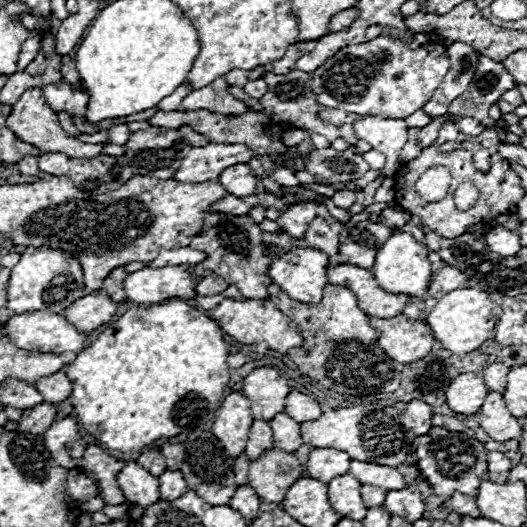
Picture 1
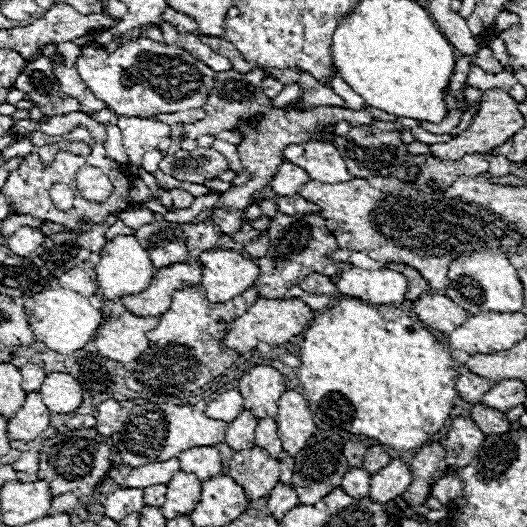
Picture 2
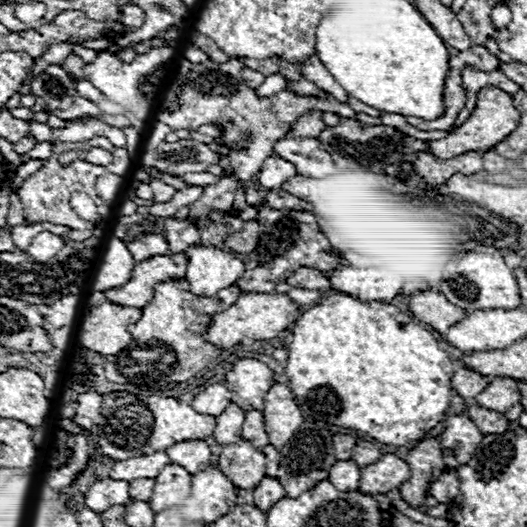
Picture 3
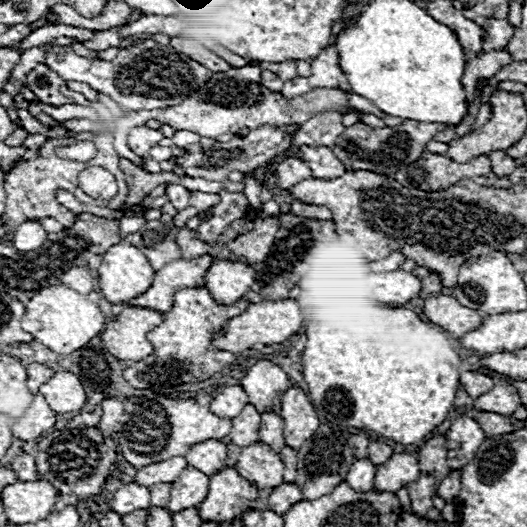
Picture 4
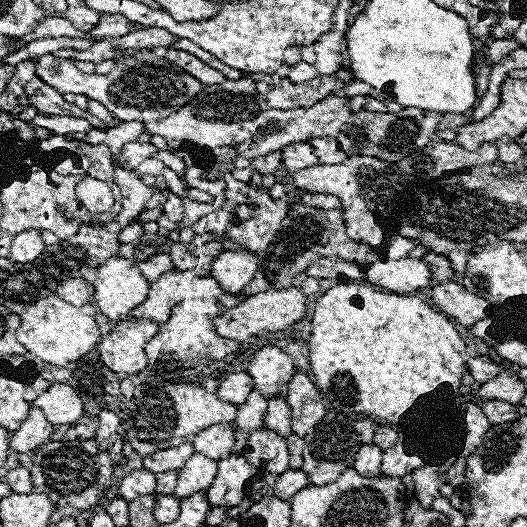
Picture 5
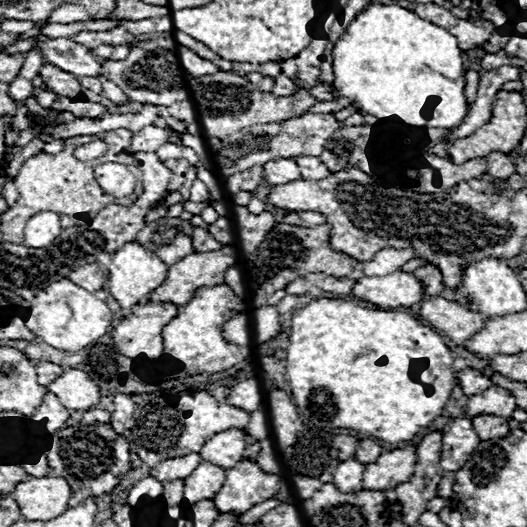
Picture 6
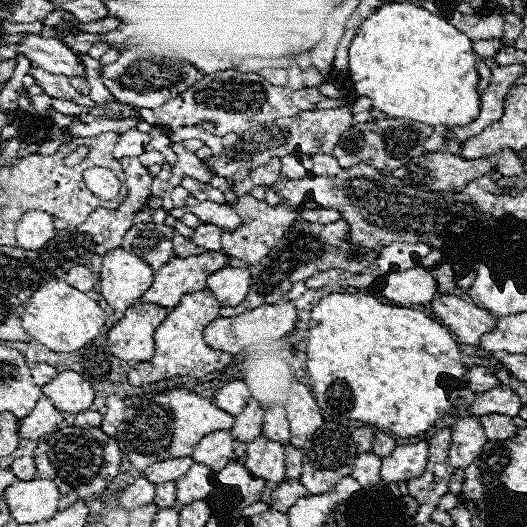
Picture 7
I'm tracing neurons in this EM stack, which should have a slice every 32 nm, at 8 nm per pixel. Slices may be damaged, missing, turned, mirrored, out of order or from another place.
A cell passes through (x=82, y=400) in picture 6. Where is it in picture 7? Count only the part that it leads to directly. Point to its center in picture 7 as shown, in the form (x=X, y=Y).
(x=69, y=391)

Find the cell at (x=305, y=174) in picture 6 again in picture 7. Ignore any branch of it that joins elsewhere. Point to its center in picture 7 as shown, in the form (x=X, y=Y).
(x=325, y=165)

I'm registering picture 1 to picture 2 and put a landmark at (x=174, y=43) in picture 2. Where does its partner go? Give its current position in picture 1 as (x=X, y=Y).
(x=352, y=43)

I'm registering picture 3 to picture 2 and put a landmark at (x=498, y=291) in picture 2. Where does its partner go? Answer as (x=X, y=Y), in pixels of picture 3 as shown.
(x=491, y=288)

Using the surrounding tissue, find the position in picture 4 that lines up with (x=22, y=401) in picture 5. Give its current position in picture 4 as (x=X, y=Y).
(x=27, y=389)

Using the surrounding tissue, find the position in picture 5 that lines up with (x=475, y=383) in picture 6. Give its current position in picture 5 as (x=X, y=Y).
(x=486, y=369)

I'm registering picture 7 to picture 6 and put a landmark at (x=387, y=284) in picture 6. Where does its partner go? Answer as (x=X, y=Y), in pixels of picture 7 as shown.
(x=398, y=281)

